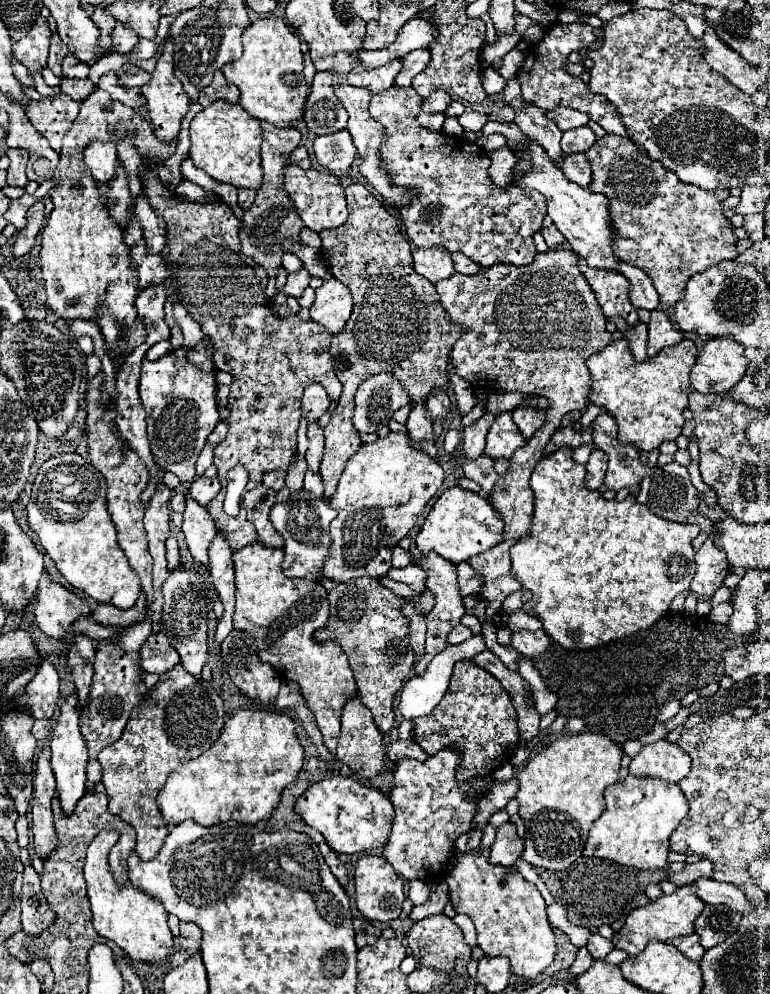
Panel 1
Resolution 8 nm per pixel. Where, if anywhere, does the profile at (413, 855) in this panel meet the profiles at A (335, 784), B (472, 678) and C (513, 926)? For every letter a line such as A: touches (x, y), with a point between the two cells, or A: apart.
A: touches (393, 820)
B: touches (459, 763)
C: touches (447, 864)

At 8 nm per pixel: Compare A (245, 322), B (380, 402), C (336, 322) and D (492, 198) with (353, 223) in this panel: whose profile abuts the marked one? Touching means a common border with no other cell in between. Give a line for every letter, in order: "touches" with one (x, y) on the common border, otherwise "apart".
A: touches (334, 369)
B: touches (369, 378)
C: touches (352, 300)
D: touches (418, 272)

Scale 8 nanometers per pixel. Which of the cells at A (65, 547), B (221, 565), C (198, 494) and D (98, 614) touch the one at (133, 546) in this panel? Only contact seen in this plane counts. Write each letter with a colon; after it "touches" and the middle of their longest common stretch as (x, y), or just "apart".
A: touches (118, 541)
B: apart
C: apart
D: touches (145, 598)

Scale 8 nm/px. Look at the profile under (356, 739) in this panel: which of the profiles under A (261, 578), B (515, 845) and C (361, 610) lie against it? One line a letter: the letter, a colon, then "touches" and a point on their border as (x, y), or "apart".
A: touches (340, 721)
B: apart
C: touches (370, 714)

